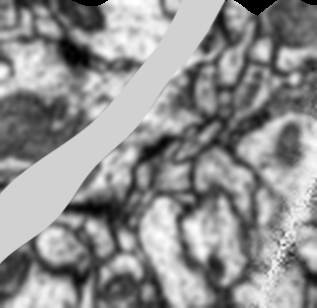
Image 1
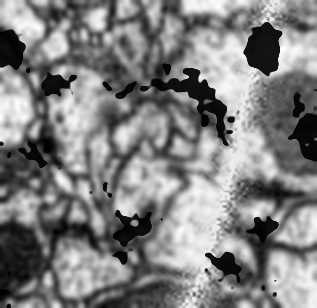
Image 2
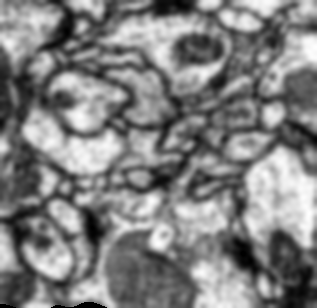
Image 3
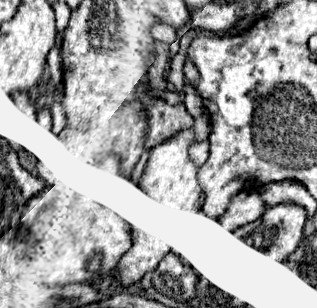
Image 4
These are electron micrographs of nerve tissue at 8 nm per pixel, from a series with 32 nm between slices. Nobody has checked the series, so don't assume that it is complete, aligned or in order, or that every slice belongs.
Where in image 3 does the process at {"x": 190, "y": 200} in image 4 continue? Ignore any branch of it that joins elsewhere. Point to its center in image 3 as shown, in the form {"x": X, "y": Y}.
{"x": 88, "y": 155}

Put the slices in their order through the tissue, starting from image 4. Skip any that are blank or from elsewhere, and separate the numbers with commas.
4, 3, 1, 2

